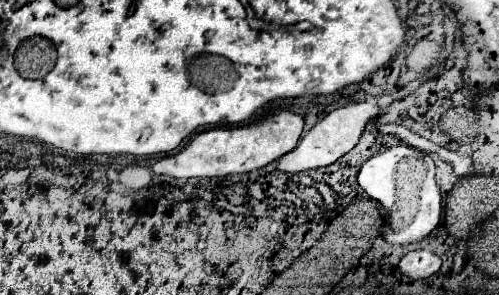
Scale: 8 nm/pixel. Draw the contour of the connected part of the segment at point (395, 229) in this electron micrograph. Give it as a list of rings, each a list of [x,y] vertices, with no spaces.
[[[395,146],[379,156],[373,156],[359,172],[359,186],[387,212],[383,238],[393,246],[425,240],[441,220],[441,192],[435,182],[435,164],[421,150]]]

